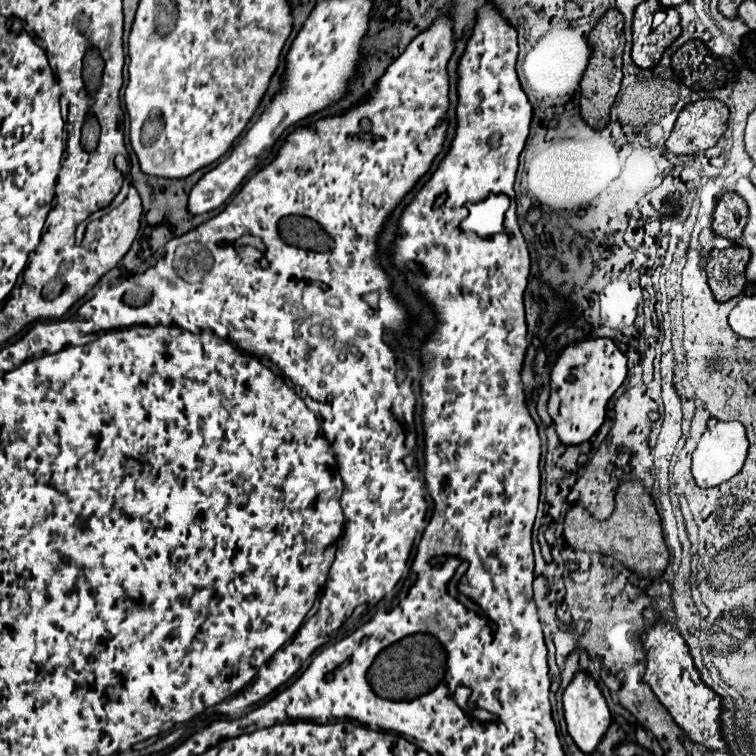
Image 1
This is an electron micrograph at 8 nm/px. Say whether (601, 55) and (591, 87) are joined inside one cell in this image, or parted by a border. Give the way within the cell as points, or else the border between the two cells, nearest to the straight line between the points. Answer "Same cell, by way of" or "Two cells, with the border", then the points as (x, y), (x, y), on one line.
Same cell, by way of (598, 72)

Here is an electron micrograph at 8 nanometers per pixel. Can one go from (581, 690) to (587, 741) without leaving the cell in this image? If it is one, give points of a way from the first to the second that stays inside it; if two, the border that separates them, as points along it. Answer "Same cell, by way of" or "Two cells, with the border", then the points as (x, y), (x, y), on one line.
Same cell, by way of (585, 716)

